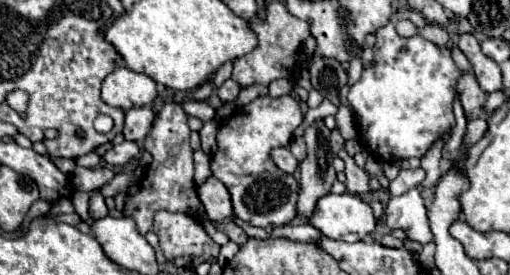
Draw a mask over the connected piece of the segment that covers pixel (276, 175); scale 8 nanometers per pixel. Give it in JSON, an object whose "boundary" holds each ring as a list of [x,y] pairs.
{"boundary":[[[266,95],[244,105],[240,113],[232,115],[218,129],[218,153],[212,157],[212,173],[228,187],[234,215],[254,227],[264,229],[268,225],[286,225],[296,217],[298,183],[294,175],[280,171],[268,159],[268,151],[280,145],[288,145],[294,129],[302,123],[302,119],[304,117],[296,97],[284,95],[270,99]]]}

